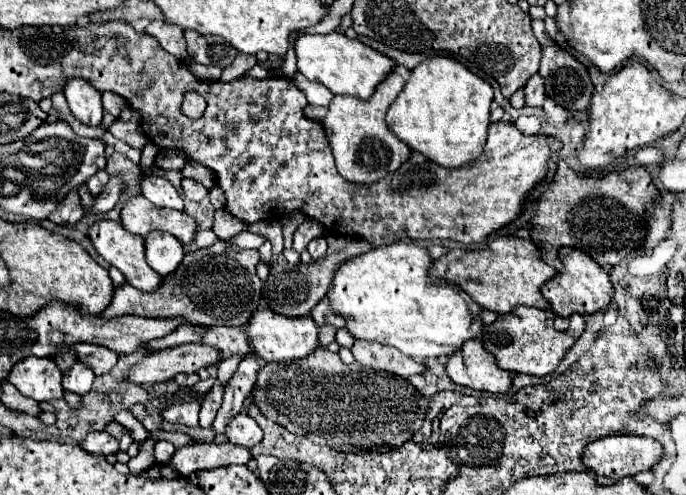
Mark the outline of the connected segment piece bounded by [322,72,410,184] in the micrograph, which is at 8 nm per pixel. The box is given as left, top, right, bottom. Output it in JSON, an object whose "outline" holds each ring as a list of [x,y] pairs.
{"outline":[[[390,74],[384,84],[380,84],[374,92],[374,98],[370,100],[356,100],[352,96],[334,96],[328,114],[322,122],[324,132],[328,136],[328,142],[332,146],[334,158],[336,158],[336,168],[338,172],[356,184],[372,184],[382,180],[386,174],[396,172],[408,158],[410,158],[410,148],[394,136],[386,124],[386,112],[388,106],[396,100],[400,90],[404,88],[404,80],[398,74]]]}

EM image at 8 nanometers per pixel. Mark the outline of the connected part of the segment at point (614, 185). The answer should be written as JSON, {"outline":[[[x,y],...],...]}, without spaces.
{"outline":[[[558,162],[558,172],[548,192],[538,202],[538,216],[532,218],[532,242],[542,250],[542,260],[560,272],[558,248],[578,248],[600,266],[612,268],[642,248],[648,236],[648,204],[658,204],[660,190],[642,166],[626,168],[620,174],[602,178],[580,176],[566,162]]]}

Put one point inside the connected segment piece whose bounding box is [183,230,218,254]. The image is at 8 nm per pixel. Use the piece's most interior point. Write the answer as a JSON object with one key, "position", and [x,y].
{"position":[204,238]}

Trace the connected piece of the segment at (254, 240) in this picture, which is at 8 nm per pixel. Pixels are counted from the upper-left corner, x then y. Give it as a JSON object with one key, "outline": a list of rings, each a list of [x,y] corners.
{"outline":[[[244,230],[244,232],[236,234],[236,236],[232,236],[232,238],[228,240],[228,244],[234,244],[234,246],[238,246],[238,248],[258,248],[264,240],[266,240],[264,236],[250,234],[248,230]]]}

